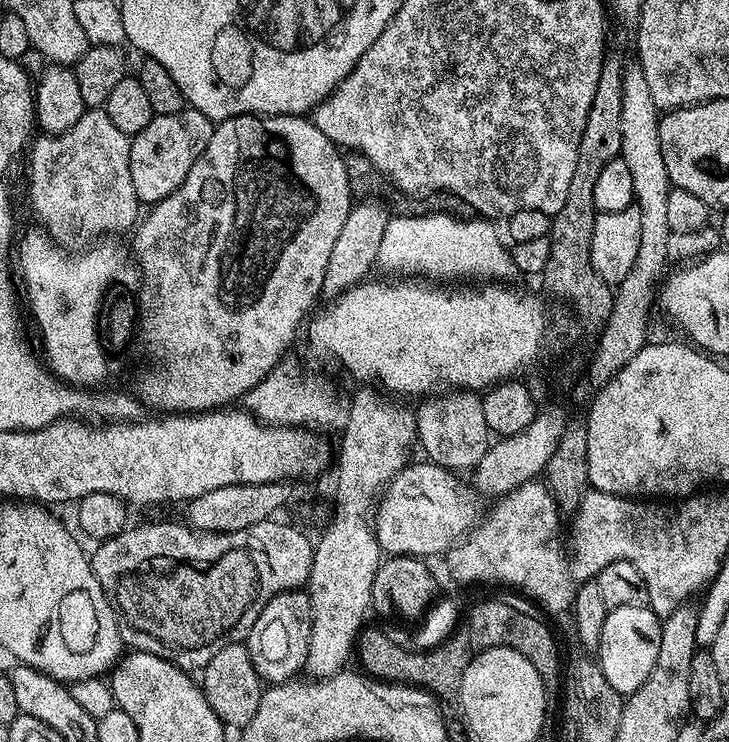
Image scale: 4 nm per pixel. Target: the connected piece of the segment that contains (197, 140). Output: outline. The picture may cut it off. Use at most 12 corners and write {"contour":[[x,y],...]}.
{"contour":[[188,106],[131,137],[141,205],[186,182],[213,121]]}

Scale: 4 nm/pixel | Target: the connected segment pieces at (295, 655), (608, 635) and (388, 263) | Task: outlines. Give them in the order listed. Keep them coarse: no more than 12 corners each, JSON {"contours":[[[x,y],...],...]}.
{"contours":[[[280,592],[246,643],[265,685],[305,671],[312,603]],[[613,608],[598,663],[627,698],[658,662],[661,617]],[[398,216],[377,265],[436,282],[512,282],[495,223]]]}

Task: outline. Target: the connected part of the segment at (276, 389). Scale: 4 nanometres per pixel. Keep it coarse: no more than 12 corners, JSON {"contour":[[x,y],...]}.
{"contour":[[277,366],[242,397],[261,424],[343,429],[320,380]]}

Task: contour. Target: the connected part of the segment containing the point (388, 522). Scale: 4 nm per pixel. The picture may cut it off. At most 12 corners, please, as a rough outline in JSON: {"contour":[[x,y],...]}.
{"contour":[[409,463],[376,505],[392,556],[452,551],[481,519],[455,472]]}

